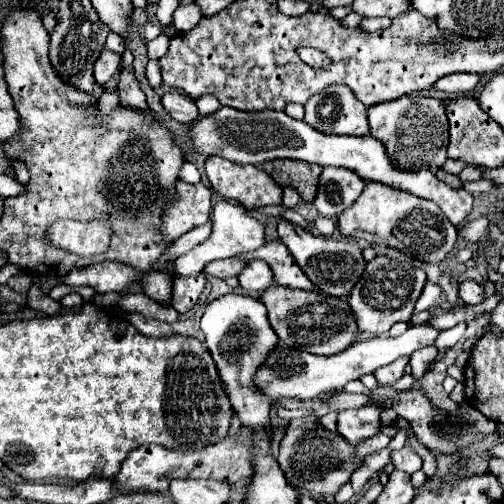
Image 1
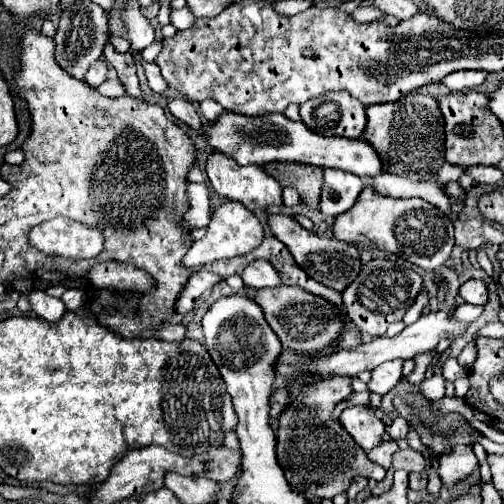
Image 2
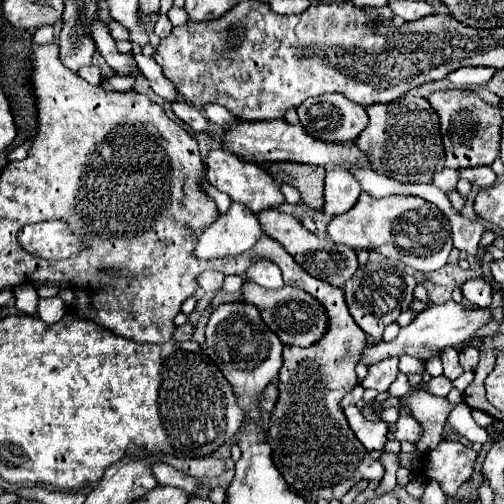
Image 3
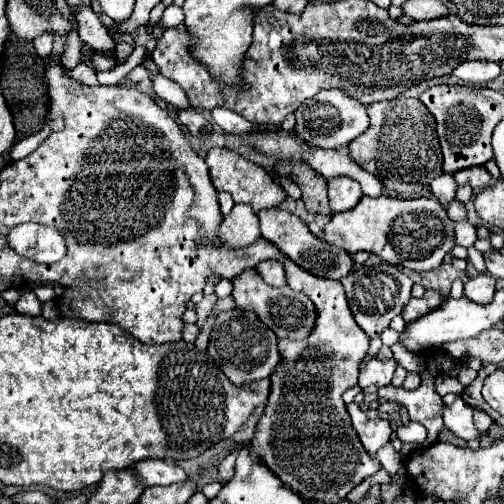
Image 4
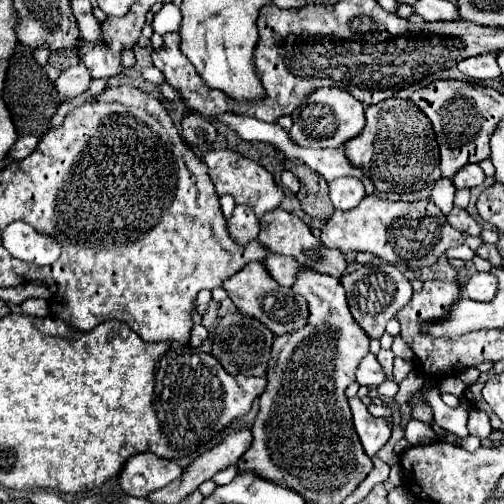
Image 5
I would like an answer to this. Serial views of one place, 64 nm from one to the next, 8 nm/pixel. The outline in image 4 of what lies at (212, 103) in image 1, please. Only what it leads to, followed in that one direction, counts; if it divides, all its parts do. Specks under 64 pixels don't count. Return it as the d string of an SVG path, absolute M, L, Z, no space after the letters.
M214 108L214 110L210 110L210 118L212 118L226 134L240 134L240 136L244 136L244 134L248 134L250 130L256 130L256 128L258 128L258 126L250 124L248 120L240 118L240 114L228 110L228 108Z

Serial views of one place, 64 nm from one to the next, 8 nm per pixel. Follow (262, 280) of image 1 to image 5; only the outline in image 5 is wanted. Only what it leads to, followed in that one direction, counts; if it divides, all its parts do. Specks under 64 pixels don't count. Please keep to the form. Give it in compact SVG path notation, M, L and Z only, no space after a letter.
M270 254L262 264L264 264L266 272L268 272L278 284L282 284L282 286L294 284L294 278L296 278L298 268L302 270L302 266L300 266L296 260L292 260L290 256L280 256L280 254Z

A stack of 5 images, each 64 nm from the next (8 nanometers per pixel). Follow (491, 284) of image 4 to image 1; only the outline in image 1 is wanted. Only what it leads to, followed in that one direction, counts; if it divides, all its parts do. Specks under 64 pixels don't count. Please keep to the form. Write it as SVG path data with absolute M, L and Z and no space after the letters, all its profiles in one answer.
M466 280L460 284L460 298L464 300L464 304L474 306L480 304L484 300L484 288L482 284L474 282L474 280Z

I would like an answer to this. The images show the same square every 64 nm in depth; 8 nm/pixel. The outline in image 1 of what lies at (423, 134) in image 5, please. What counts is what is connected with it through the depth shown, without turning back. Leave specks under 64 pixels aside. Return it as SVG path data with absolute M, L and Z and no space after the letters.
M402 96L398 100L380 102L368 108L370 134L388 148L388 156L398 168L440 168L446 162L448 150L448 116L446 102L424 96Z

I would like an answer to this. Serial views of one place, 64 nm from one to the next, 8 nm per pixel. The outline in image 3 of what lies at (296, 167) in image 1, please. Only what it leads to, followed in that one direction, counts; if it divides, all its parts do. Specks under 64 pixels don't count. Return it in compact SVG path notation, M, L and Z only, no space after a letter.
M276 162L270 164L268 172L278 184L290 184L298 188L302 202L314 210L322 210L322 188L324 188L324 168L312 168L308 164Z

